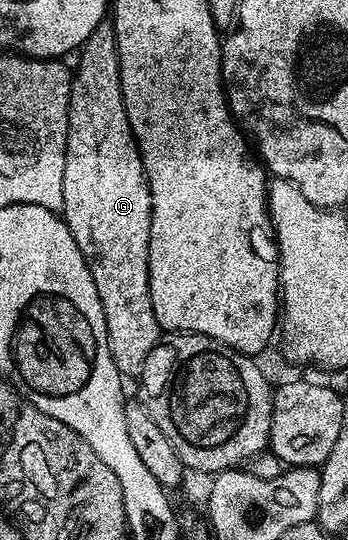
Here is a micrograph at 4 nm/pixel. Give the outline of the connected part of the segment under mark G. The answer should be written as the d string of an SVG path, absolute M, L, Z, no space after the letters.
M111 21L98 24L80 48L78 58L80 60L74 63L68 106L68 136L62 173L62 218L74 241L78 241L78 249L82 249L90 277L94 277L94 285L98 288L98 301L102 301L102 313L106 317L110 357L114 357L114 365L121 376L136 377L143 369L146 357L150 357L157 343L161 342L162 329L154 317L148 280L152 194L144 178L144 159L140 156L140 146L132 136L130 121L126 117L120 88L118 41Z

